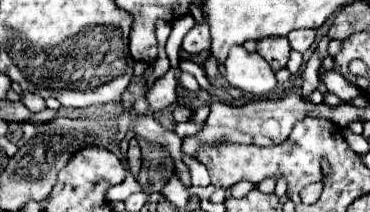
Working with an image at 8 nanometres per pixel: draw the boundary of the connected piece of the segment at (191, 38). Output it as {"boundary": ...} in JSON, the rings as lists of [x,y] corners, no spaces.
{"boundary":[[[203,22],[203,26],[191,28],[191,30],[185,34],[185,40],[183,40],[183,50],[185,50],[185,52],[203,52],[203,50],[209,48],[209,46],[211,46],[211,40],[209,40],[207,22]]]}

